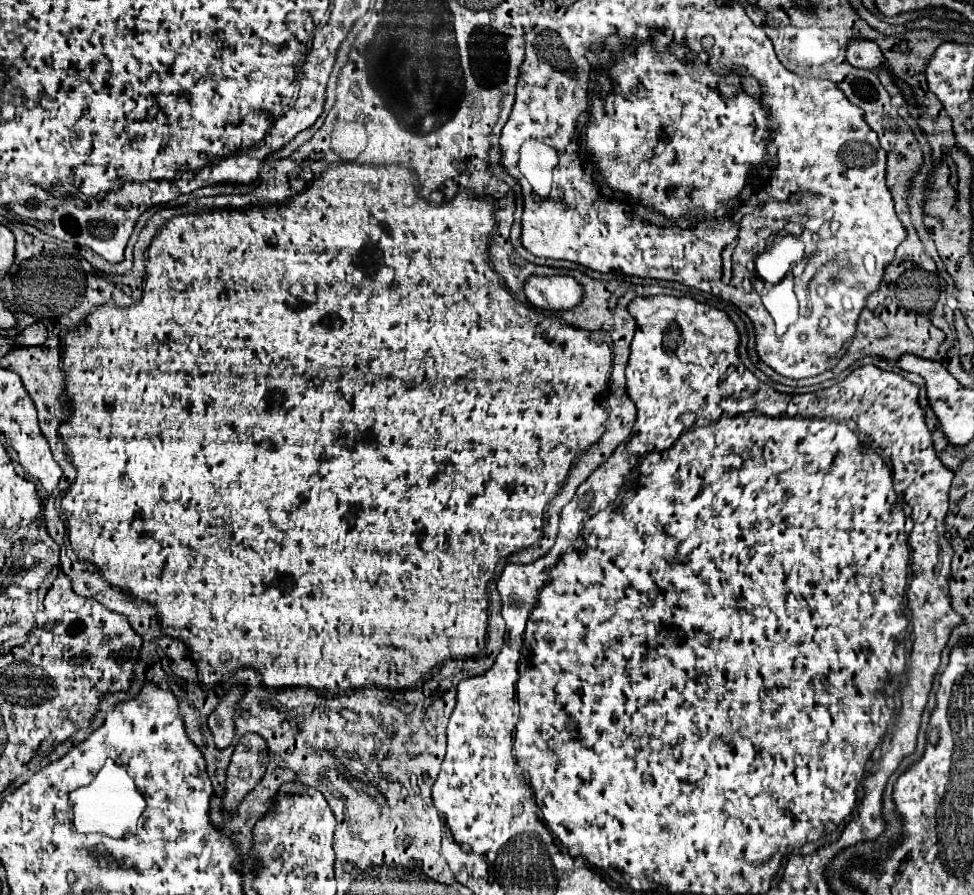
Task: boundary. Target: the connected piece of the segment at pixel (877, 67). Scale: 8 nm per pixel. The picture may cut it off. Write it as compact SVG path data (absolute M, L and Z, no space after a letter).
M852 39L846 47L846 61L852 67L868 69L868 71L882 71L884 67L882 51L870 39Z

